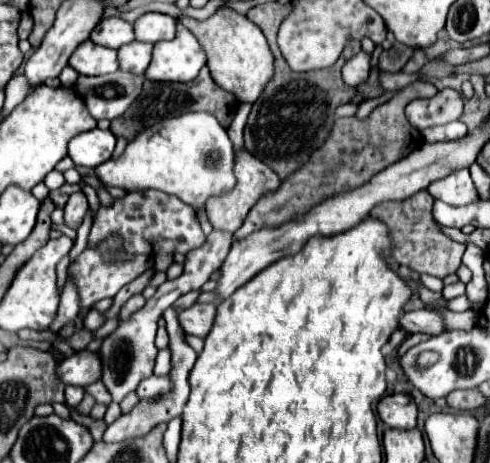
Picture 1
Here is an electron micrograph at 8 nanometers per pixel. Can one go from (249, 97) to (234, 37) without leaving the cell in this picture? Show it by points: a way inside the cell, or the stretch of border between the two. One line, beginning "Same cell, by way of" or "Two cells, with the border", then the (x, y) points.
Same cell, by way of (246, 63)

